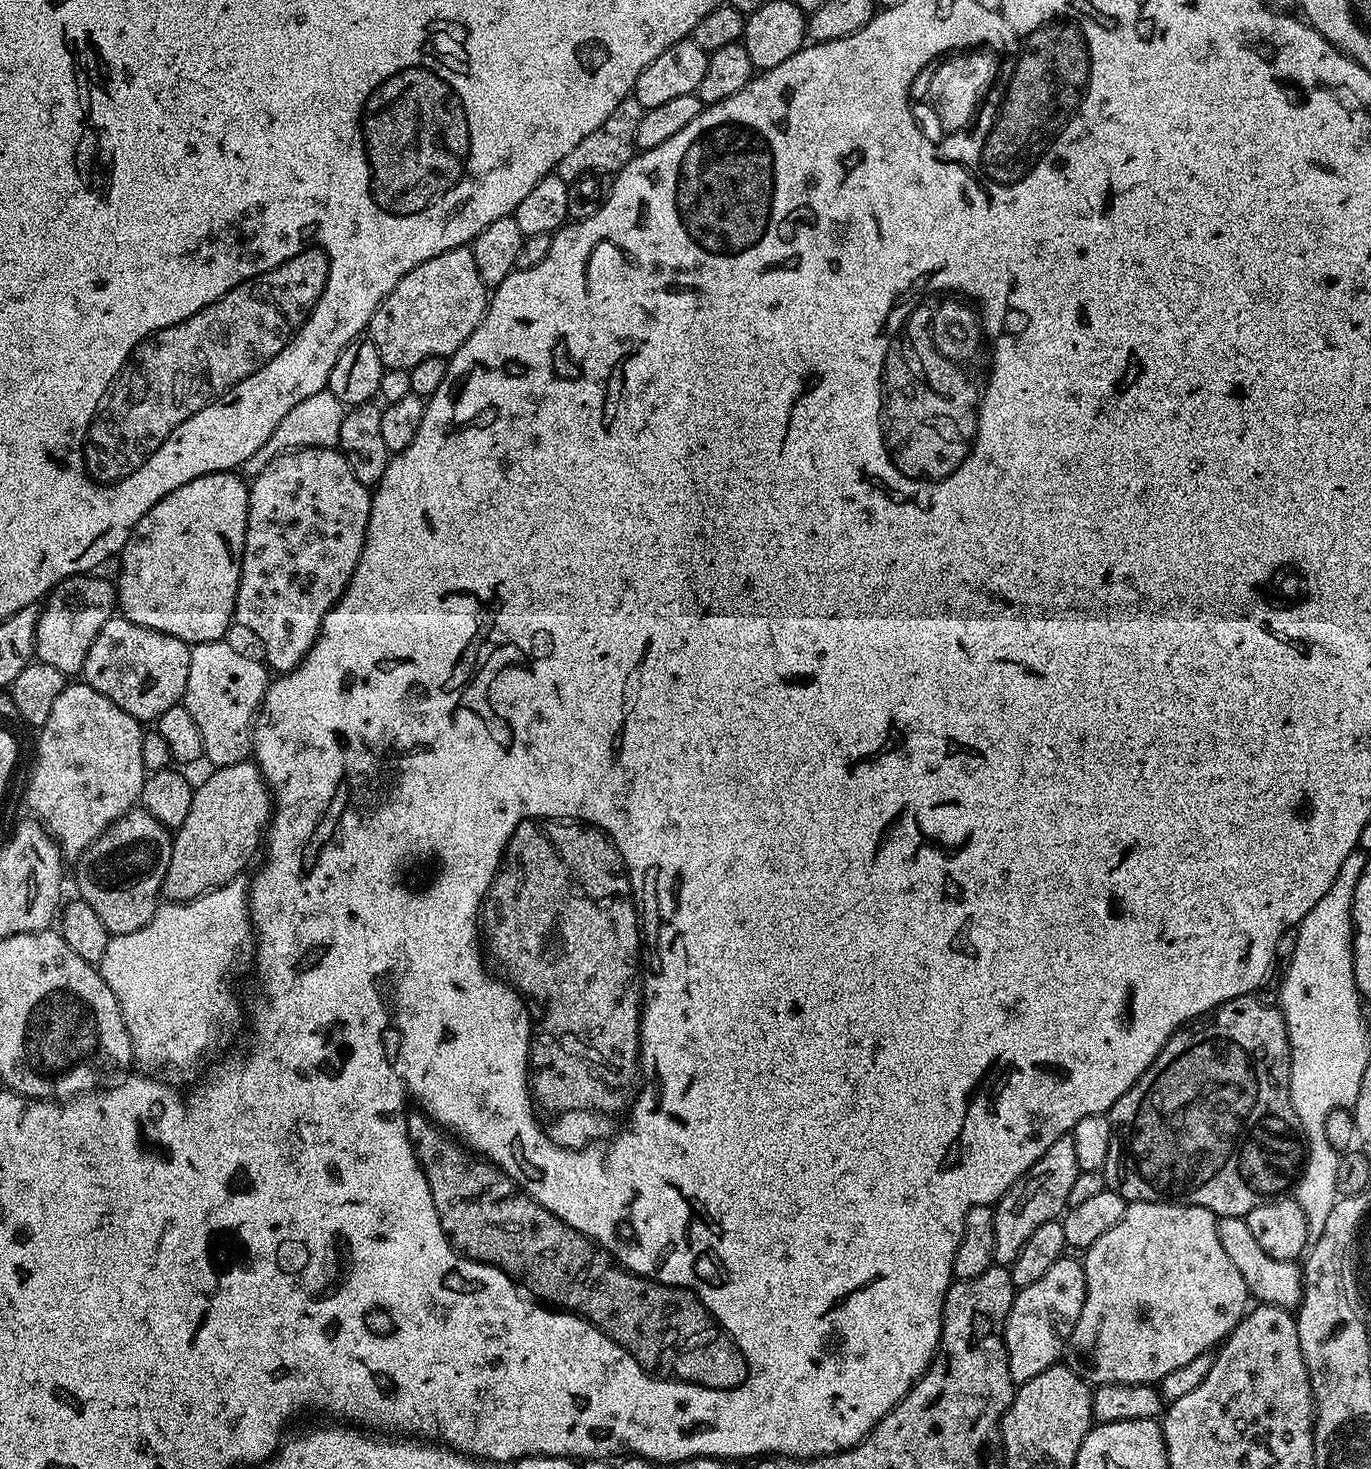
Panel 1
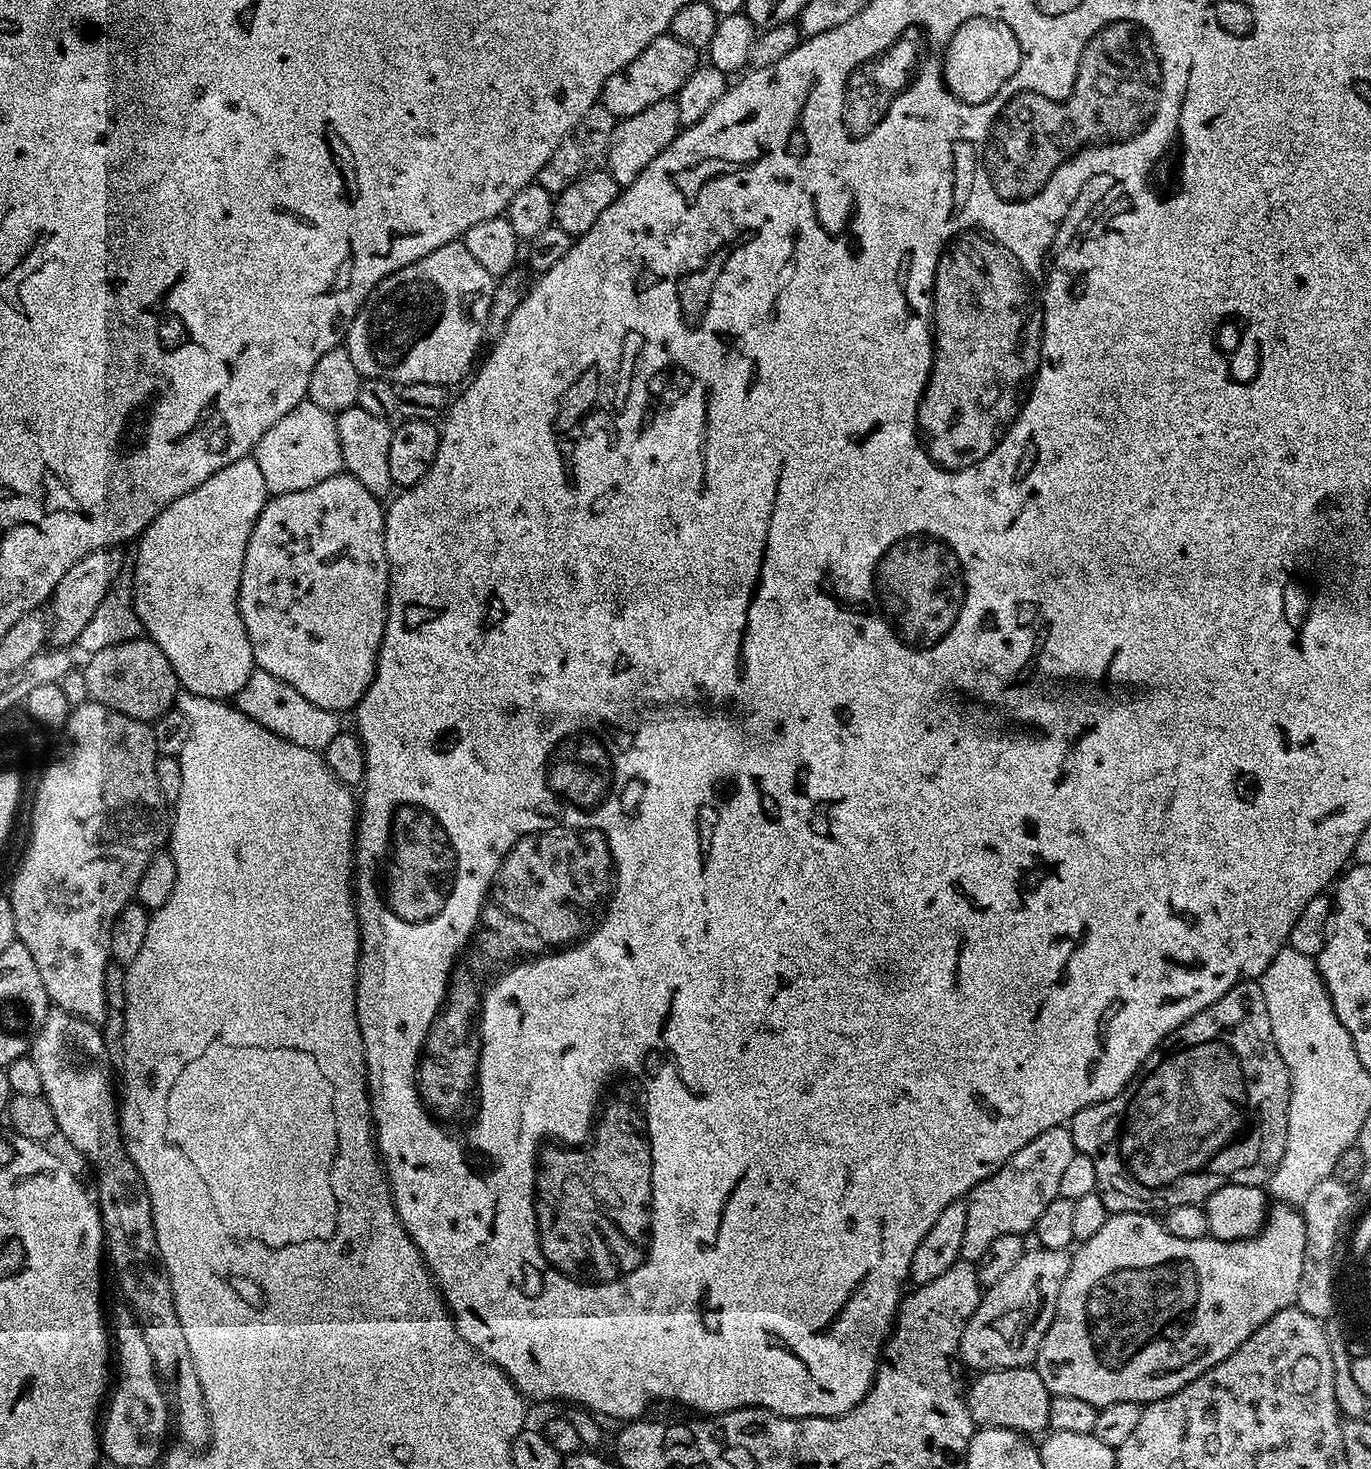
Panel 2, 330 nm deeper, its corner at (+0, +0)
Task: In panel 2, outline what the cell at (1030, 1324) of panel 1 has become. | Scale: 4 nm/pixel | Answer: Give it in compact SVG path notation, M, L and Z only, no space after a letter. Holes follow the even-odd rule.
M1036 1246L1033 1249L1033 1252L1024 1251L999 1282L983 1289L978 1310L974 1310L962 1334L959 1359L965 1369L995 1372L997 1368L1027 1368L1035 1361L1042 1338L1050 1330L1058 1294L1062 1294L1062 1282L1070 1274L1073 1253L1067 1248L1050 1250Z

